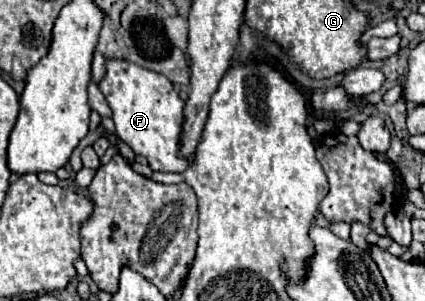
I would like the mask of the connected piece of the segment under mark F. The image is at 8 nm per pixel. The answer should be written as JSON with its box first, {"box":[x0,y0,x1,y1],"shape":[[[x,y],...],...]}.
{"box":[99,60,189,172],"shape":[[[107,60],[107,74],[99,88],[113,110],[117,136],[129,144],[135,154],[145,156],[153,170],[183,172],[189,166],[189,160],[179,156],[185,102],[173,90],[169,78],[125,60]]]}

